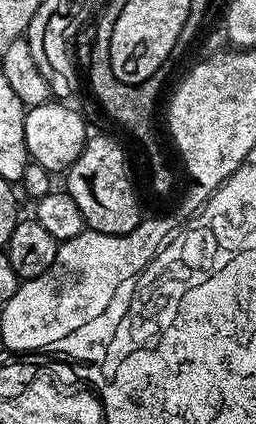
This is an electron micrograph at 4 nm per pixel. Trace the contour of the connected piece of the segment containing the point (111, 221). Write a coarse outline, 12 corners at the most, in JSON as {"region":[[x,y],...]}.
{"region":[[92,134],[65,172],[84,224],[124,235],[139,224],[127,155]]}

